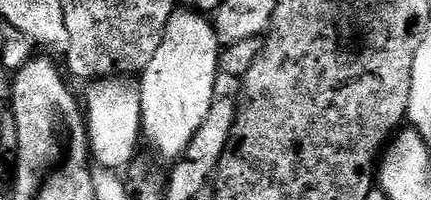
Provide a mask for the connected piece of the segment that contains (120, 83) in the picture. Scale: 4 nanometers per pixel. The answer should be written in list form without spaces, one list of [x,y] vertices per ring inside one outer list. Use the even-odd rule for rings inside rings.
[[[104,78],[90,81],[86,88],[85,123],[90,155],[100,168],[126,169],[136,159],[135,147],[141,144],[143,119],[138,83],[127,78]]]

